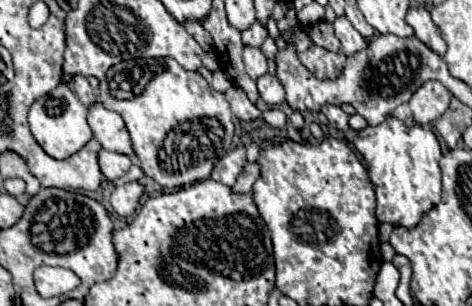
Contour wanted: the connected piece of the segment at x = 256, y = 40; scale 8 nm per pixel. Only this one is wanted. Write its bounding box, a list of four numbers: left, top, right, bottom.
[242,21,268,47]

